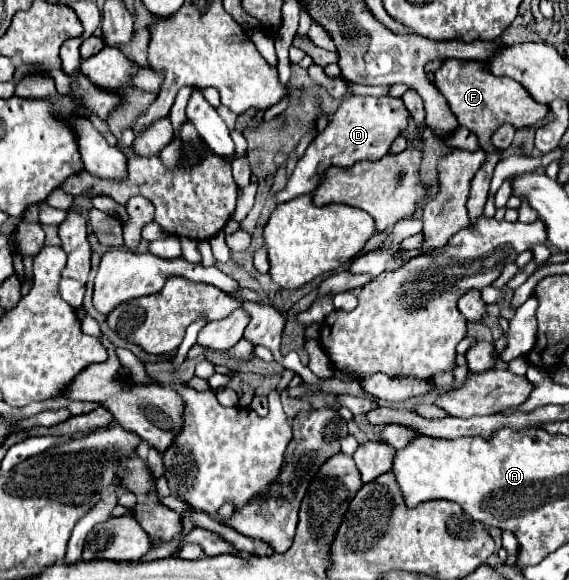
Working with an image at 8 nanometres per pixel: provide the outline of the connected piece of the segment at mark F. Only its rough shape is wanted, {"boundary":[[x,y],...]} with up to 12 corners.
{"boundary":[[447,59],[435,85],[487,153],[471,181],[469,217],[483,213],[501,159],[491,135],[547,117],[511,77]]}

